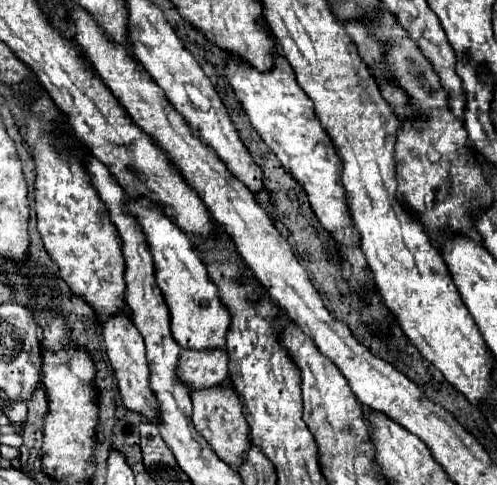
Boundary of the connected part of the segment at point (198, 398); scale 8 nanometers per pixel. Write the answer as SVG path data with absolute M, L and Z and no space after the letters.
M225 384L191 392L193 400L193 414L191 420L197 428L197 432L211 444L215 454L229 466L239 466L245 460L245 452L249 448L249 424L243 416L241 402L233 388L227 388Z

